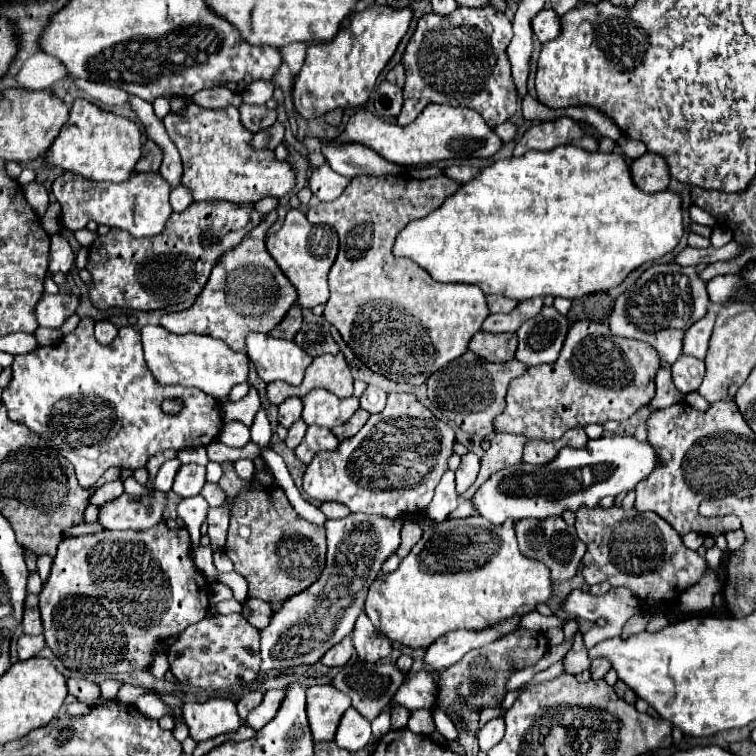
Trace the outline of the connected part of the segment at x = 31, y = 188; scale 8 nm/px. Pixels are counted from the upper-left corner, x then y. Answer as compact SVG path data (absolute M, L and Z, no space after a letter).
M30 182L24 186L24 196L28 200L28 204L32 206L32 210L38 216L44 216L46 208L48 208L48 192L40 182Z

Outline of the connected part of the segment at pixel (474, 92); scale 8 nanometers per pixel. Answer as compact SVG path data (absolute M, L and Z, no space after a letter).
M492 6L456 8L448 16L434 12L422 16L402 58L406 84L398 124L410 124L428 104L450 104L476 110L490 128L510 120L518 106L518 94L506 58L510 40L512 22L504 12Z

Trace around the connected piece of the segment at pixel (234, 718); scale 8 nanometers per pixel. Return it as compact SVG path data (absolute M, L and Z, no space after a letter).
M210 698L206 702L184 702L182 720L188 726L188 736L194 742L210 740L220 734L230 734L240 728L236 704L230 698Z

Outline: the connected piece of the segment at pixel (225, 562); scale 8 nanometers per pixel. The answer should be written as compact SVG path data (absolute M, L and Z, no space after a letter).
M214 552L214 566L218 572L232 572L232 562L224 552Z

